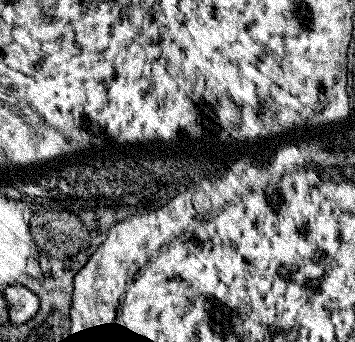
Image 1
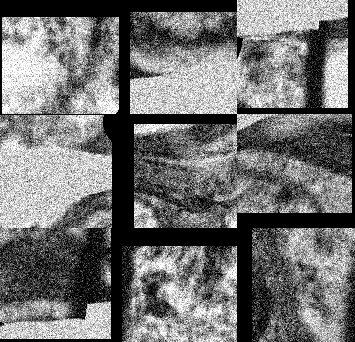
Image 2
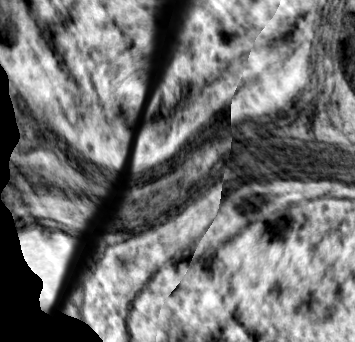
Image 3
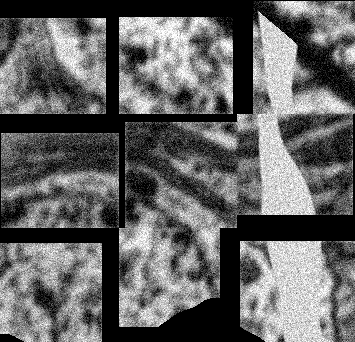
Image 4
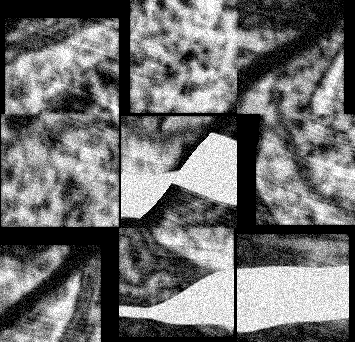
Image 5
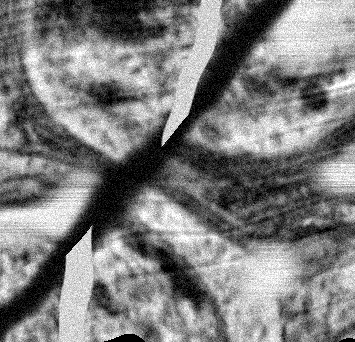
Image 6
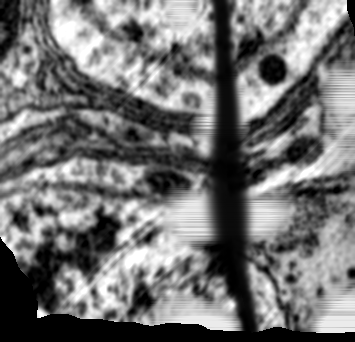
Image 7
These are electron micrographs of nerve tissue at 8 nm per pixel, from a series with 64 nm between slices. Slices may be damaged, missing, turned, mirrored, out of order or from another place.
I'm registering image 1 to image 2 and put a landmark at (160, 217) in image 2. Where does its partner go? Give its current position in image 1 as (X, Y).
(98, 236)

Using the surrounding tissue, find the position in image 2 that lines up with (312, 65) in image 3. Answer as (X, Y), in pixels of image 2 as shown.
(297, 307)

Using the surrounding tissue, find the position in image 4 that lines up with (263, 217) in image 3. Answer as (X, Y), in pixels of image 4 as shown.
(130, 196)

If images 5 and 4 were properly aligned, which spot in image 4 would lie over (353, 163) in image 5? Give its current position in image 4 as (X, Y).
(345, 52)

